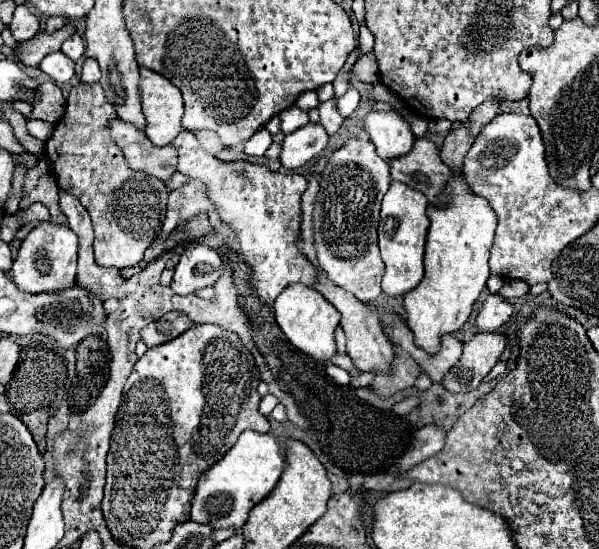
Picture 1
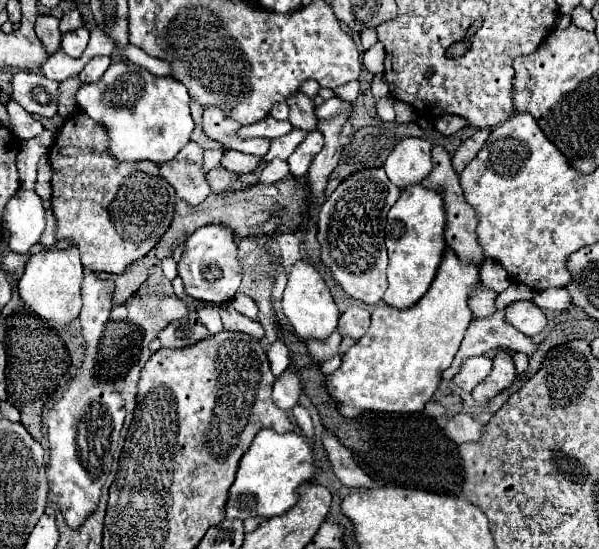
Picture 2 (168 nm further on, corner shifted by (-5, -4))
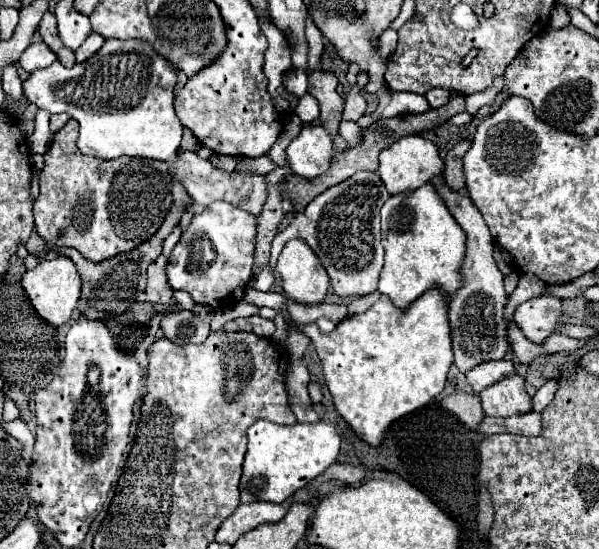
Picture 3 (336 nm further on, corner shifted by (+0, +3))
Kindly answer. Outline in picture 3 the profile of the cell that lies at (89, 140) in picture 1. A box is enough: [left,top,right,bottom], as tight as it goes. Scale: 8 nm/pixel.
[34,119,172,261]

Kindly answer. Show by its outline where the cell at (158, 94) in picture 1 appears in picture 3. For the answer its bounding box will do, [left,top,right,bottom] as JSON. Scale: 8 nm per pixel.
[24,39,182,161]

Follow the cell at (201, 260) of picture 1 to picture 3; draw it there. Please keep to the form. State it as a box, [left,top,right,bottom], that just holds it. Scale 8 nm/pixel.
[166,201,256,309]

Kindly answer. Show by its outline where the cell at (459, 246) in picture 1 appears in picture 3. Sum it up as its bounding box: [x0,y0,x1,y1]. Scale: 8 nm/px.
[286,289,454,447]

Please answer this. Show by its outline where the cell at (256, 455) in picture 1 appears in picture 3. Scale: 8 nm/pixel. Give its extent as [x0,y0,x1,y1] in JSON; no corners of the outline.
[240,421,340,503]

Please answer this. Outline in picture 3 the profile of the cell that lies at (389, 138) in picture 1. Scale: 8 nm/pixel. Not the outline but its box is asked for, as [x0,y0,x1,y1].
[378,135,444,195]

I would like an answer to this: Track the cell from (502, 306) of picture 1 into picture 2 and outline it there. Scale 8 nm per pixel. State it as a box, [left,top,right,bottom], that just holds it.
[505,302,547,336]

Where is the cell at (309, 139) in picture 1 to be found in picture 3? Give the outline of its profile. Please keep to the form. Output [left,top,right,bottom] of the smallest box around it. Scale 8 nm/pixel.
[286,125,334,179]

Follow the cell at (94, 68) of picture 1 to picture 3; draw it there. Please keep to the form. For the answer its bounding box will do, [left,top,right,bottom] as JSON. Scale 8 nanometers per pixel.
[74,33,104,63]

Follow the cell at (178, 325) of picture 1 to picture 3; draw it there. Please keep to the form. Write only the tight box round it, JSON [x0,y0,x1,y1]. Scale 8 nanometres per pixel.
[160,305,212,345]

